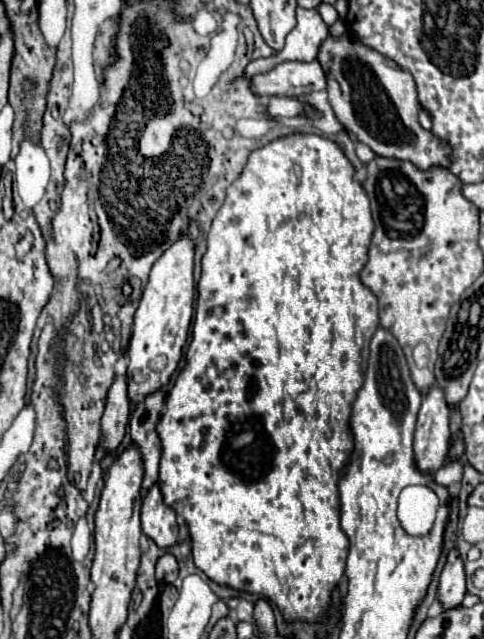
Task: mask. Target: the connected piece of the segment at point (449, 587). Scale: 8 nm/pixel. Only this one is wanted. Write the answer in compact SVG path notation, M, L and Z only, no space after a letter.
M454 549L454 551L450 551L448 561L442 569L436 599L440 601L442 609L456 609L456 607L460 607L464 595L466 595L464 563L458 557L458 549Z

